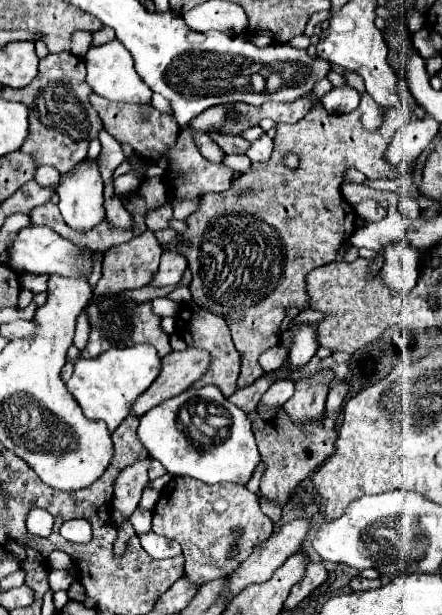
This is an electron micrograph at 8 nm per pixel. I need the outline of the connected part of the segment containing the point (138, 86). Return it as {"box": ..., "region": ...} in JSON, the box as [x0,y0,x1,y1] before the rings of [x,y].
{"box":[85,40,151,104],"region":[[[111,40],[101,46],[95,46],[85,56],[87,62],[87,84],[97,92],[99,96],[115,102],[139,102],[147,104],[151,102],[151,90],[145,82],[141,82],[141,76],[135,72],[135,62],[131,52],[121,44],[121,40]]]}

